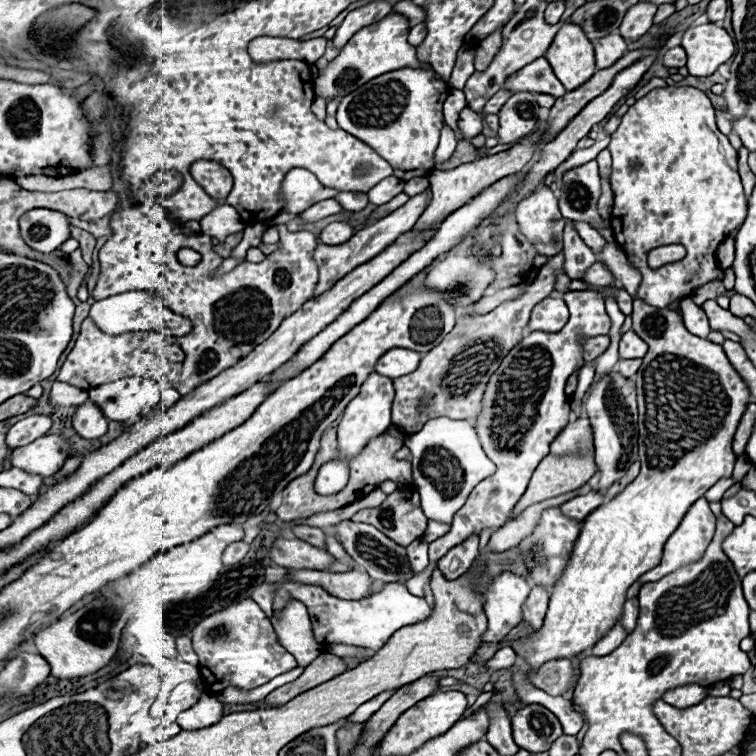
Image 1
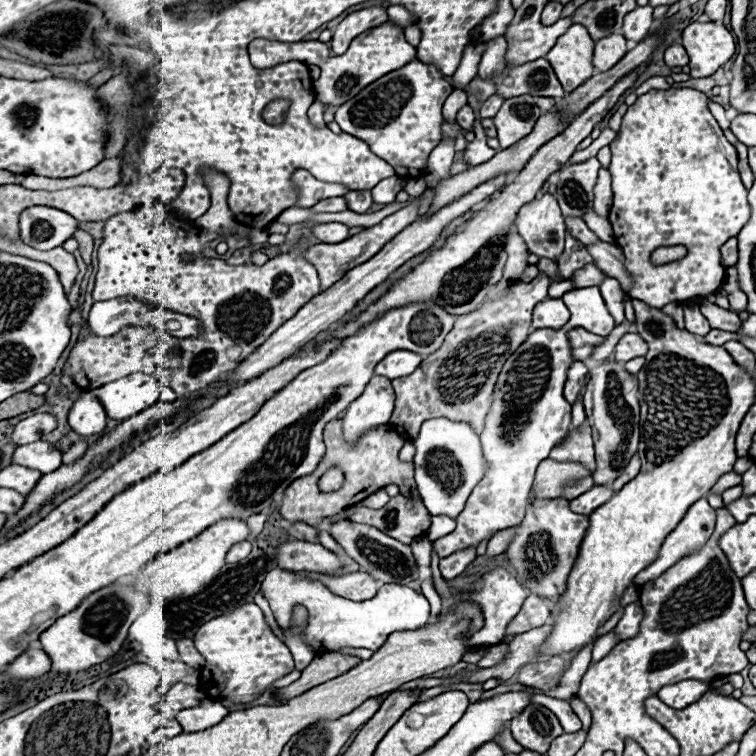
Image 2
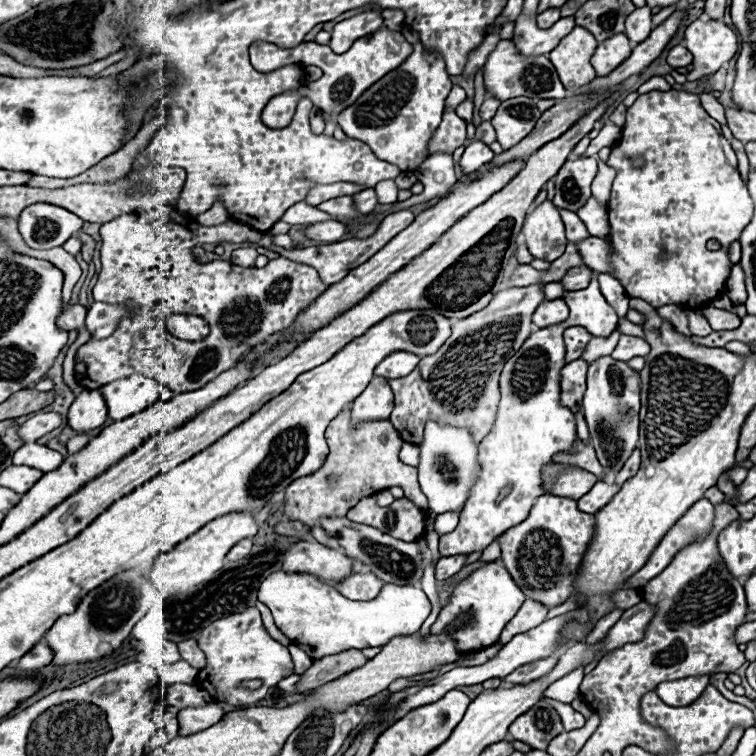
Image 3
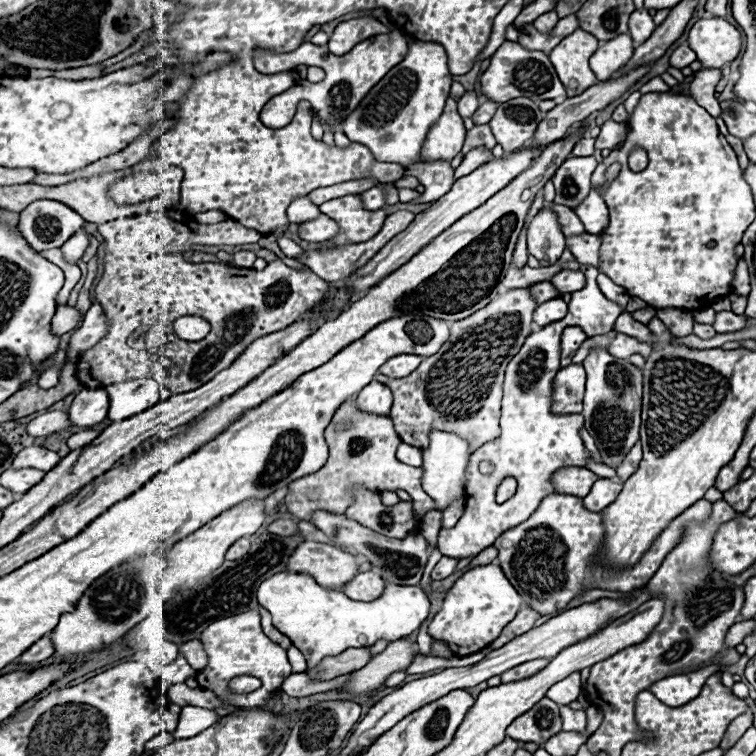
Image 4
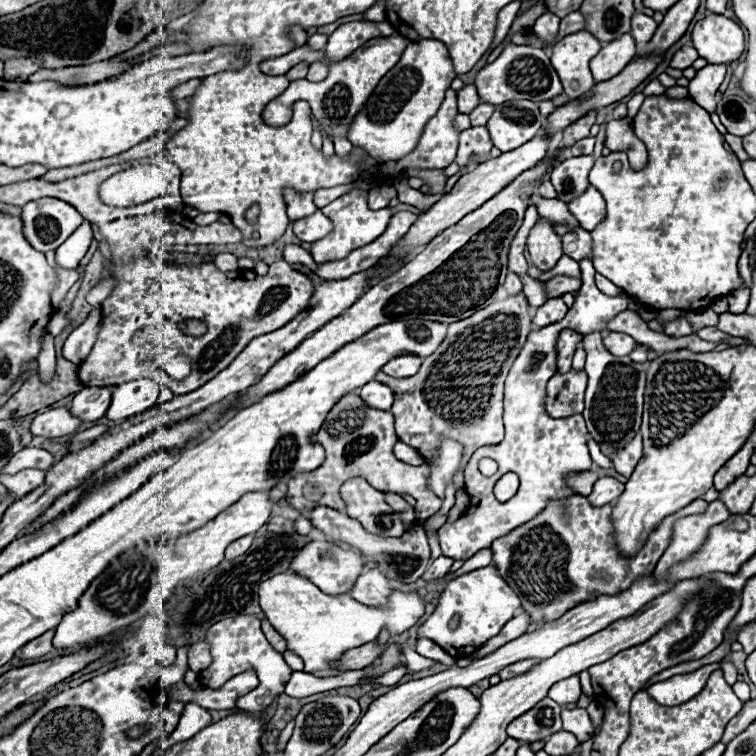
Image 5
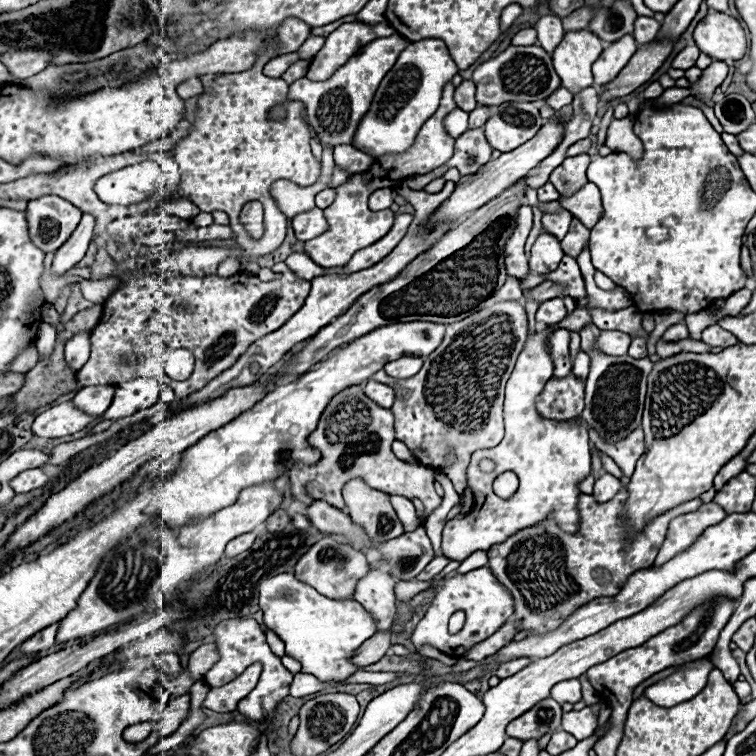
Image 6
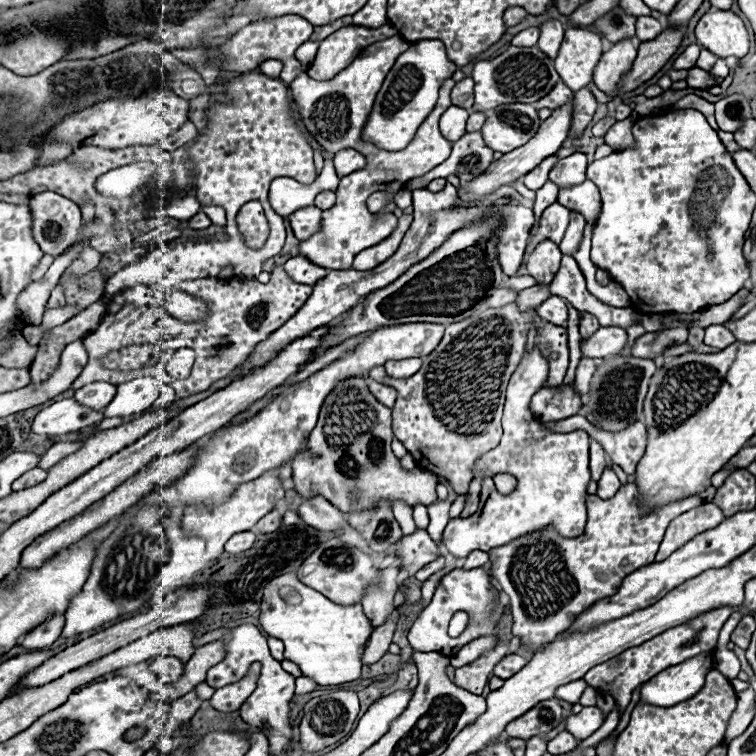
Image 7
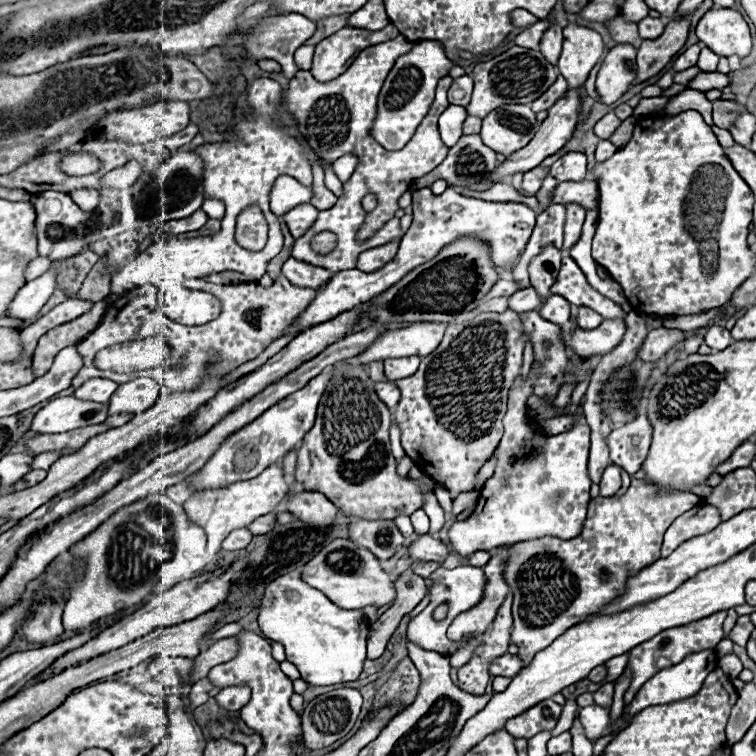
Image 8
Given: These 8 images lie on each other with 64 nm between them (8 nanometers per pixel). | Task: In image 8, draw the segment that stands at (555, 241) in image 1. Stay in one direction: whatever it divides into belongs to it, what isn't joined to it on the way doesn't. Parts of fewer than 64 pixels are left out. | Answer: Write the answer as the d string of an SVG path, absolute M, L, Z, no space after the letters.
M546 246L538 256L532 258L528 266L532 288L538 292L542 300L550 296L550 286L554 284L554 278L558 276L560 260L562 260L560 250L554 246Z

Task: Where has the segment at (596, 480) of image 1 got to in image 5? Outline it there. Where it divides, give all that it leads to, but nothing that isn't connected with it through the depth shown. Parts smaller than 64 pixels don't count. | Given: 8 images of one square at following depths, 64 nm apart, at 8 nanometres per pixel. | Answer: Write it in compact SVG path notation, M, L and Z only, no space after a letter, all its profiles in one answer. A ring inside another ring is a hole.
M596 274L596 286L602 290L602 292L606 292L606 294L612 294L612 296L616 296L616 294L622 294L622 290L618 288L618 286L614 286L608 278L604 278L602 274ZM600 332L584 334L582 348L588 352L586 358L586 374L588 374L588 388L586 388L586 408L584 420L592 438L600 444L602 452L612 458L614 450L626 446L630 438L640 430L642 422L642 404L644 404L644 386L646 386L646 370L648 362L634 362L630 358L614 358L606 354Z

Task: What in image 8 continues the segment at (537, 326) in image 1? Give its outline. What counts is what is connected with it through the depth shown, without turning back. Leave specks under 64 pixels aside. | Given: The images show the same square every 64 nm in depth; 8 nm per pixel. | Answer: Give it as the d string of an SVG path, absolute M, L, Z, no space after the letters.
M552 294L542 304L540 316L558 326L566 326L570 322L570 302L566 302L566 298L562 298L558 294Z

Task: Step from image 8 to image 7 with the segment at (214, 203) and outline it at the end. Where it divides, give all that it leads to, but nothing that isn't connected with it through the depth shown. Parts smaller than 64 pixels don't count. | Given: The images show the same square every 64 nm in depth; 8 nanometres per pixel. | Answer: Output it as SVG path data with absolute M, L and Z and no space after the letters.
M204 206L202 211L208 215L212 223L215 225L225 226L226 213L222 207L219 206Z

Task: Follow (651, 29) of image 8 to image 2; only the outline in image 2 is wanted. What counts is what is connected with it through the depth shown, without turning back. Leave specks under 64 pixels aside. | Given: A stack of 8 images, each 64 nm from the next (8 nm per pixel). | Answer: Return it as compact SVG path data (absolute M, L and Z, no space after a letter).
M638 6L624 18L622 34L626 40L642 42L648 36L648 30L652 26L652 6Z

